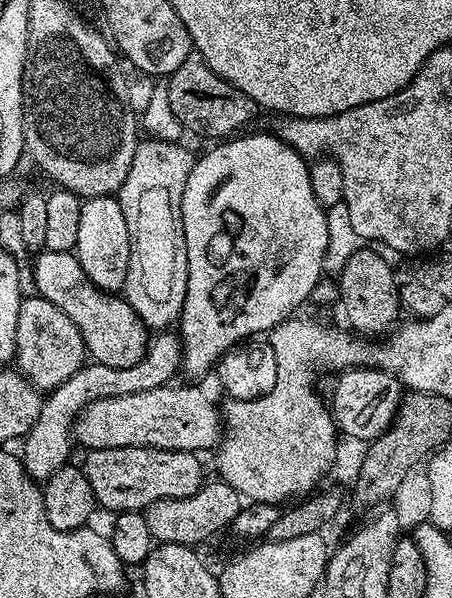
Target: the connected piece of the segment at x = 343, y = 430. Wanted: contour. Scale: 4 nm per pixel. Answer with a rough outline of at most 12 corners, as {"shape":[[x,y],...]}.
{"shape":[[384,370],[339,375],[330,409],[341,435],[385,434],[402,384]]}

